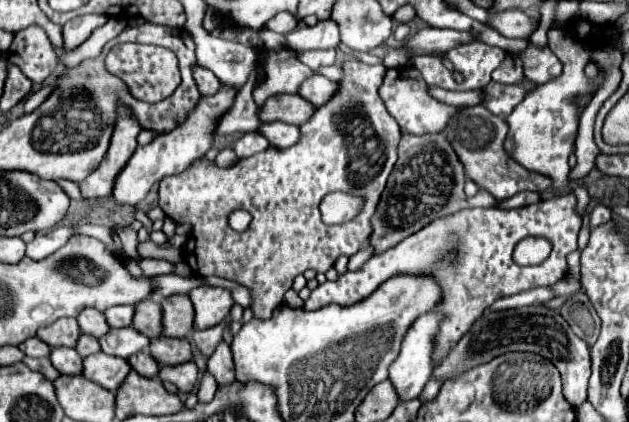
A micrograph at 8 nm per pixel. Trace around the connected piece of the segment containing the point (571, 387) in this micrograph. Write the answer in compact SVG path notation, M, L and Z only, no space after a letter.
M524 306L514 310L502 310L502 312L488 310L486 314L482 314L482 318L478 318L478 322L474 322L468 334L452 348L446 362L442 362L442 366L434 370L434 378L454 378L466 372L466 368L486 364L492 358L506 352L534 352L548 358L562 374L566 400L572 406L580 406L586 400L586 388L590 378L588 344L572 332L572 328L560 316L560 312L548 306Z

